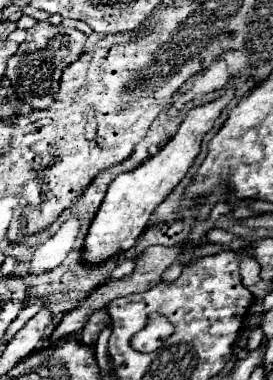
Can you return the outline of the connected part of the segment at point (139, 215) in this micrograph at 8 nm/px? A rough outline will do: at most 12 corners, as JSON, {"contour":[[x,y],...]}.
{"contour":[[224,96],[106,192],[82,244],[96,266],[136,246],[152,210],[194,164]]}

